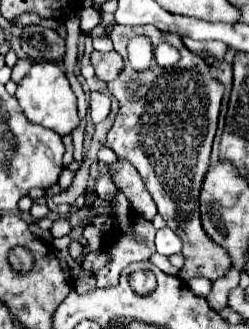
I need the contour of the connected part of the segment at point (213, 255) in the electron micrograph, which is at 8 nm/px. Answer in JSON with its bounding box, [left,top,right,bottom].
[108,32,230,282]

